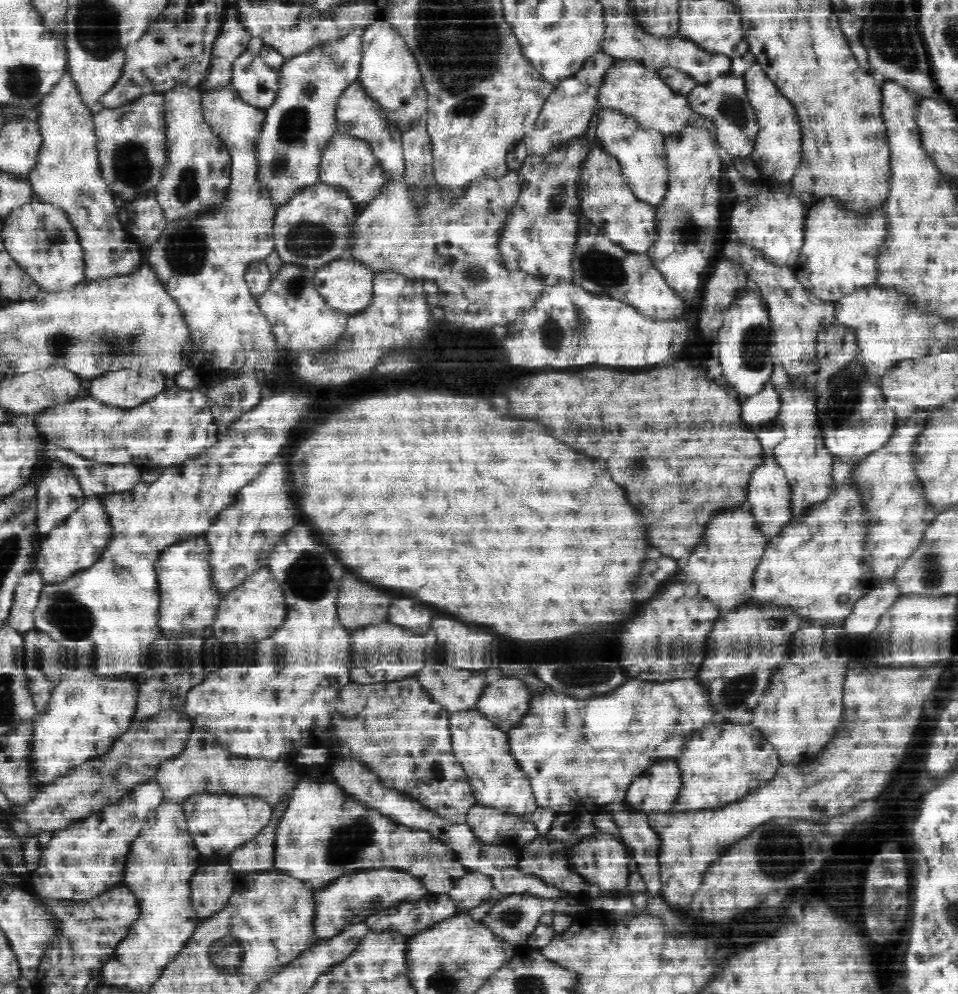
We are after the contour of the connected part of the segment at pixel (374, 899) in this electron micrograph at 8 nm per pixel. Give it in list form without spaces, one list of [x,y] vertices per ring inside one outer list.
[[[366,868],[337,877],[333,883],[315,894],[317,938],[334,936],[348,924],[363,922],[366,916],[374,914],[376,910],[384,910],[403,901],[416,901],[426,892],[428,890],[419,878],[410,876],[407,872],[398,872],[394,868]]]

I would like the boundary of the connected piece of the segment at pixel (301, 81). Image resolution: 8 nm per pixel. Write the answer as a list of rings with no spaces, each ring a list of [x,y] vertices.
[[[356,27],[345,36],[318,42],[306,52],[288,58],[278,71],[278,92],[267,108],[267,119],[259,138],[258,160],[261,182],[272,191],[280,205],[296,188],[319,181],[318,166],[323,147],[334,132],[337,100],[361,70],[362,39],[365,28]]]

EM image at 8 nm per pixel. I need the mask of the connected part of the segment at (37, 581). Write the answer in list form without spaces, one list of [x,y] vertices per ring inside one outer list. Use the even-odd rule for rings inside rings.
[[[28,560],[28,572],[14,586],[14,596],[6,624],[21,631],[35,628],[34,608],[38,604],[46,582],[34,568],[34,560]]]

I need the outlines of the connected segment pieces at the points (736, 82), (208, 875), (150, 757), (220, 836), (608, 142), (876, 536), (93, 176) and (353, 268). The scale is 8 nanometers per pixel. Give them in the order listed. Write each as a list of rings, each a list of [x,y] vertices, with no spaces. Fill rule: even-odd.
[[[732,71],[724,72],[704,85],[696,85],[688,95],[689,103],[698,117],[709,117],[714,123],[717,143],[721,148],[728,150],[732,155],[749,157],[754,148],[758,125],[742,75],[735,76]]]
[[[202,864],[190,876],[190,898],[197,917],[206,918],[226,906],[233,890],[231,864]]]
[[[176,708],[162,710],[162,712],[158,712],[156,716],[152,716],[148,720],[130,724],[130,730],[123,732],[122,736],[112,744],[110,752],[106,752],[104,756],[98,756],[94,760],[87,760],[86,764],[84,762],[78,764],[65,776],[48,785],[44,785],[44,788],[38,788],[37,792],[34,792],[32,799],[26,800],[22,804],[13,804],[10,812],[2,813],[1,822],[4,825],[4,829],[8,833],[15,834],[16,838],[20,840],[21,851],[24,852],[30,837],[38,839],[37,836],[40,832],[53,832],[58,830],[58,828],[70,826],[73,821],[86,818],[105,806],[119,801],[134,786],[146,783],[150,778],[154,778],[154,772],[158,770],[160,762],[164,762],[164,760],[176,756],[176,754],[180,754],[184,750],[190,730],[192,730],[192,720],[188,718],[186,710],[176,710]]]
[[[224,794],[220,798],[220,802],[216,802],[214,796],[192,795],[190,800],[186,799],[182,803],[186,812],[187,828],[192,834],[192,840],[197,850],[202,854],[224,854],[233,852],[240,848],[242,844],[246,844],[248,840],[252,840],[268,822],[273,818],[273,808],[266,802],[252,798],[248,795],[230,795]],[[198,804],[198,808],[196,808]],[[250,806],[250,808],[246,808]]]
[[[601,108],[596,118],[597,145],[618,159],[625,181],[640,200],[655,206],[660,204],[666,194],[669,180],[664,135],[654,129],[642,128],[635,116],[615,108]]]
[[[920,412],[908,420],[897,421],[897,428],[890,440],[880,450],[871,452],[856,463],[846,476],[850,487],[854,487],[855,498],[860,500],[862,513],[866,517],[862,534],[866,534],[864,552],[868,552],[872,558],[868,560],[870,572],[882,582],[895,576],[896,568],[904,564],[914,548],[918,548],[924,530],[935,518],[920,495],[920,483],[914,475],[915,462],[912,457],[914,440],[924,428],[924,418],[926,416]]]
[[[66,58],[62,78],[43,96],[39,104],[36,121],[41,128],[43,145],[37,167],[28,178],[35,192],[34,198],[50,202],[66,211],[84,248],[85,278],[88,280],[126,274],[142,264],[140,248],[136,242],[128,240],[126,230],[118,220],[114,194],[100,170],[93,114],[93,109],[81,97]]]
[[[338,258],[324,263],[314,275],[314,286],[328,307],[349,316],[361,313],[373,299],[374,272],[362,263]]]

